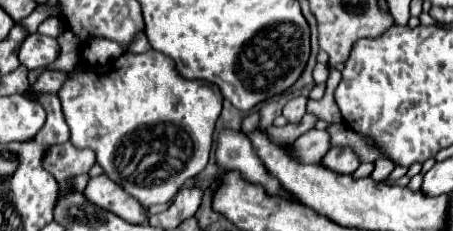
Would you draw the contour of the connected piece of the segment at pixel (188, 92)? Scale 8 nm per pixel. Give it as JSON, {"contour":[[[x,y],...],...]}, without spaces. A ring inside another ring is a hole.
{"contour":[[[66,29],[58,37],[58,43],[62,51],[58,59],[48,65],[48,69],[68,71],[70,75],[58,91],[64,119],[70,127],[70,141],[78,149],[92,149],[96,153],[96,163],[114,183],[148,207],[166,203],[176,195],[178,187],[188,177],[196,177],[204,171],[212,149],[214,125],[222,109],[222,93],[216,85],[180,77],[174,63],[158,51],[148,51],[142,55],[128,53],[106,65],[92,67],[80,59],[80,49],[72,31]]]}

